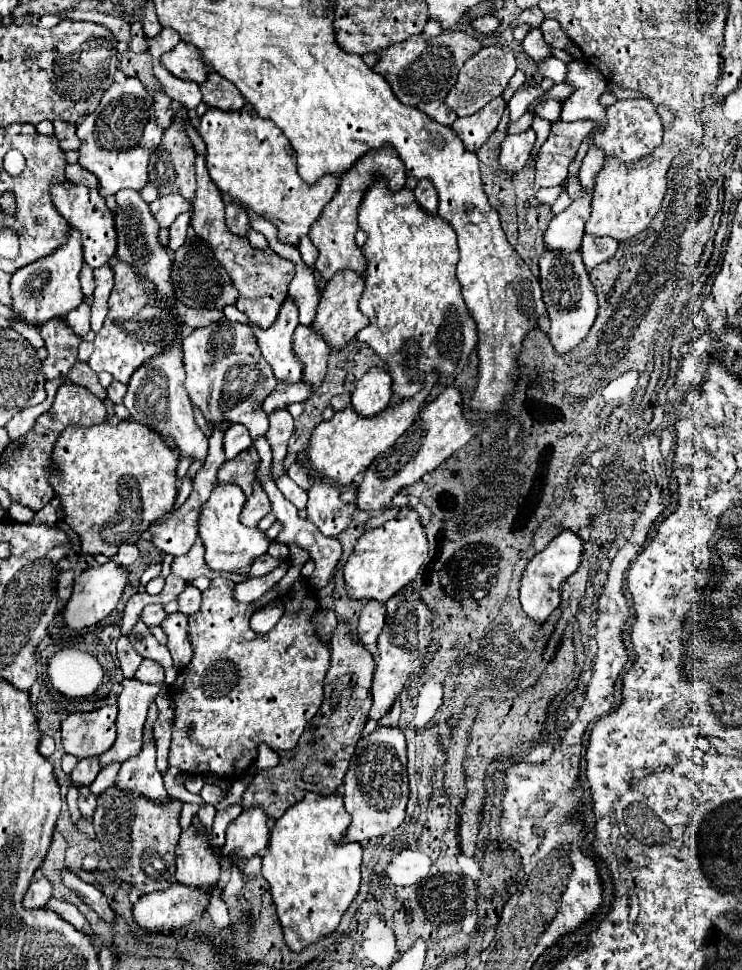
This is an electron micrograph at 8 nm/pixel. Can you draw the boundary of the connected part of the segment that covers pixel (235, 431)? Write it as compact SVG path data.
M231 425L223 435L223 451L227 461L251 447L251 435L245 425Z

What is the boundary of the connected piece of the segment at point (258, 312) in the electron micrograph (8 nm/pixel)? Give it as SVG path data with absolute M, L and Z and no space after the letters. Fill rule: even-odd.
M195 157L195 175L197 175L197 197L193 201L193 215L191 215L191 227L201 241L211 245L215 259L225 265L229 277L233 279L233 285L239 289L239 301L235 307L243 311L253 323L257 323L261 329L267 329L277 319L279 307L287 295L287 287L291 279L295 277L295 265L291 261L281 259L273 249L253 249L247 239L241 239L233 233L229 233L225 225L225 205L221 199L219 189L213 185L207 169L205 169L205 157Z

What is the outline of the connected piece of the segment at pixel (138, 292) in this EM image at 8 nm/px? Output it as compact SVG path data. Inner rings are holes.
M115 255L109 257L107 263L113 263L115 285L113 285L113 291L111 291L111 297L109 297L107 319L103 323L103 329L97 333L97 337L93 341L95 351L89 357L87 365L95 373L107 371L107 373L113 375L113 379L127 385L129 377L133 375L135 369L139 369L141 365L145 365L153 357L161 355L161 351L169 349L175 343L175 339L179 337L179 325L183 321L173 317L165 307L149 305L149 293L153 289L153 283L147 281L147 279L141 279L131 269L131 265L123 263ZM151 321L153 321L153 329L145 329L145 327L149 327Z

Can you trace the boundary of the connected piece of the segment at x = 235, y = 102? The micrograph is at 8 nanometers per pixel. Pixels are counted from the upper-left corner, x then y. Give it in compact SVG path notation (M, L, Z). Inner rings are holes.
M211 71L207 81L201 85L203 103L211 109L221 111L239 111L245 105L245 99L237 91L237 87L229 81L225 81L219 73Z

